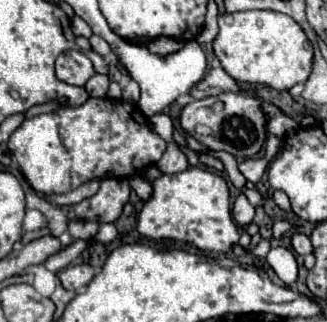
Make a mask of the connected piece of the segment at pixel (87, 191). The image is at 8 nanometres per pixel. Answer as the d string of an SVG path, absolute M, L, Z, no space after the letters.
M92 179L80 187L62 194L46 196L48 202L54 202L59 206L72 206L80 203L82 200L93 196L99 189L101 179Z

